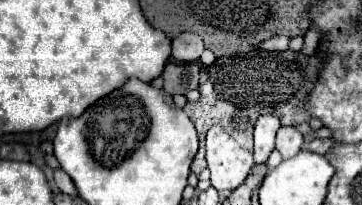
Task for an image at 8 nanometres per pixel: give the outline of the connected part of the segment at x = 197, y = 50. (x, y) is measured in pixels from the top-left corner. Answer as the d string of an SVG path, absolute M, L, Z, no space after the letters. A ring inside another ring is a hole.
M180 33L176 39L172 39L172 57L180 63L192 63L200 59L204 51L204 43L194 33Z

